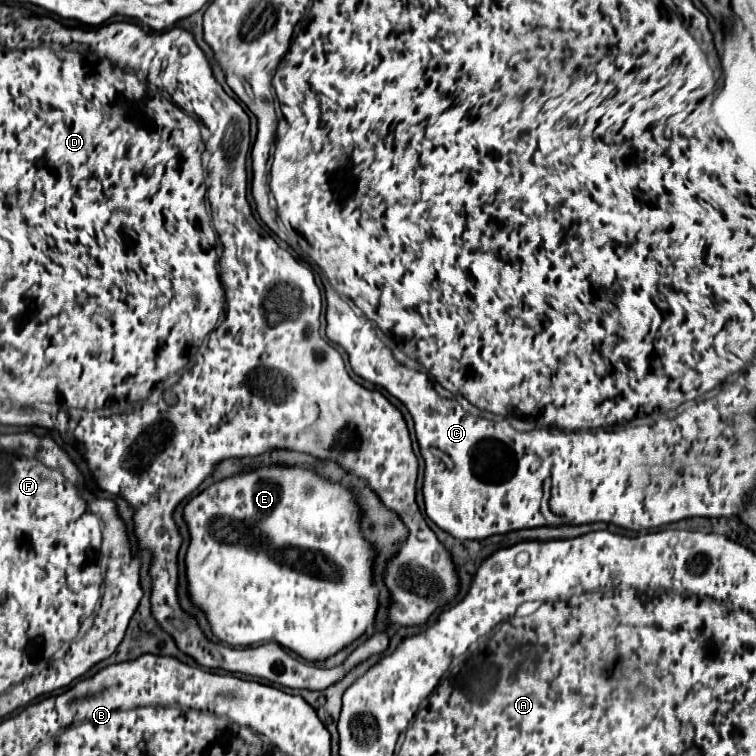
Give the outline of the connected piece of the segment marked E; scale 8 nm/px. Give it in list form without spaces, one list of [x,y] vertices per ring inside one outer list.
[[[269,466],[269,468],[257,468],[243,476],[233,476],[221,482],[211,484],[207,490],[203,490],[199,496],[191,498],[185,506],[185,520],[191,534],[191,544],[187,550],[187,580],[189,580],[189,592],[193,602],[207,614],[207,620],[213,628],[213,634],[231,644],[231,646],[251,646],[251,644],[263,644],[263,642],[277,642],[305,660],[317,662],[333,656],[353,640],[357,640],[367,626],[373,622],[377,612],[377,590],[371,584],[371,564],[375,550],[373,546],[361,536],[359,530],[359,508],[353,502],[353,494],[341,486],[333,484],[321,476],[315,476],[311,470],[303,468],[283,468],[283,466]]]

